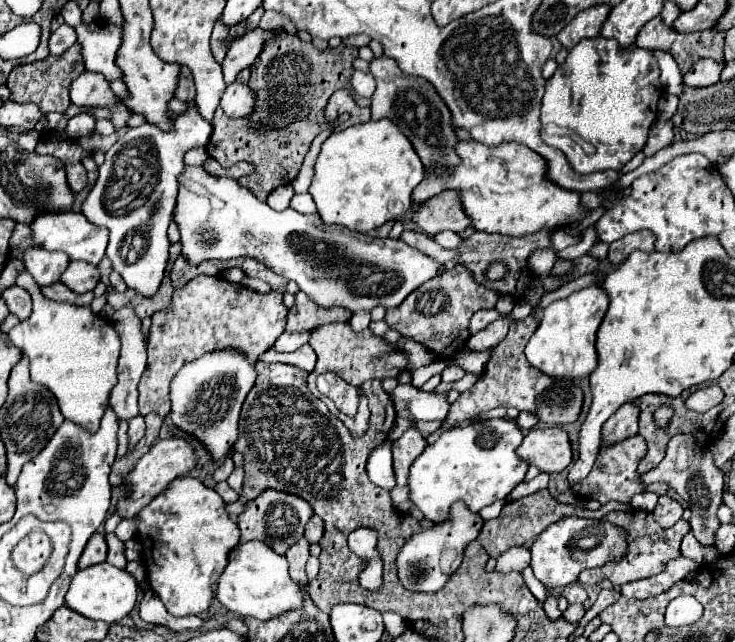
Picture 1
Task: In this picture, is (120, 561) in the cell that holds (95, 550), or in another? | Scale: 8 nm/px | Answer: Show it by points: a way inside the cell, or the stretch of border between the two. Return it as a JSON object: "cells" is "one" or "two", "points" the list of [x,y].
{"cells":"two","points":[[106,533],[105,540],[107,546],[109,547],[107,561]]}

